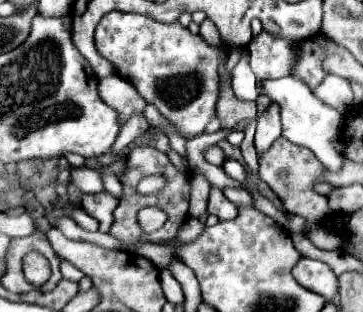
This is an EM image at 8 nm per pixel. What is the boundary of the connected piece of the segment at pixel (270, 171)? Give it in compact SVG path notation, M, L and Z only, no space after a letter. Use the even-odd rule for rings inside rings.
M278 138L272 148L262 156L260 160L260 178L272 188L272 192L282 200L282 206L286 212L294 212L294 214L300 214L302 218L306 218L308 222L322 222L328 214L332 214L330 206L328 206L328 198L318 194L314 190L314 186L320 182L318 178L322 176L324 172L324 166L316 160L316 156L312 156L312 152L308 152L308 148L304 146L296 146L292 144L290 140L284 140L284 138ZM280 172L288 172L288 180L290 182L280 182Z

